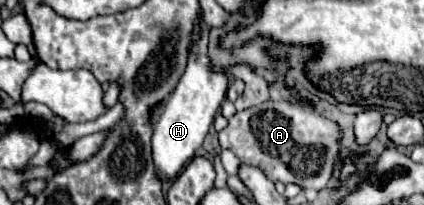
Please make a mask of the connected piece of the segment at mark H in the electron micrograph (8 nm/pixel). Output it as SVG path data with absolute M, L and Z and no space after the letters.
M201 19L199 23L199 37L191 47L189 53L189 63L187 69L177 85L177 89L171 93L167 99L159 121L155 125L153 133L153 161L157 165L157 175L165 179L173 179L197 153L201 147L213 117L221 103L225 101L229 77L223 71L213 71L211 69L211 59L209 59L209 31L211 27Z

